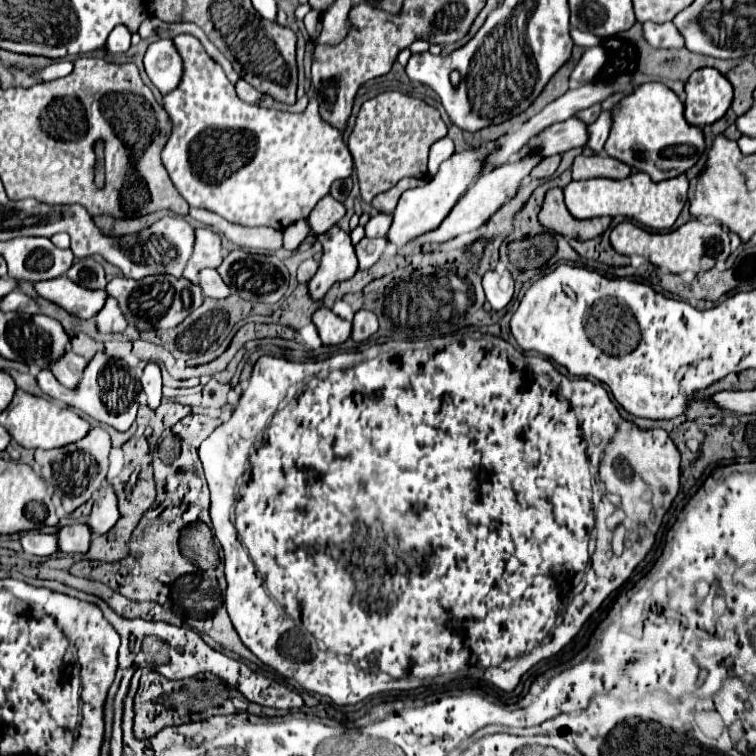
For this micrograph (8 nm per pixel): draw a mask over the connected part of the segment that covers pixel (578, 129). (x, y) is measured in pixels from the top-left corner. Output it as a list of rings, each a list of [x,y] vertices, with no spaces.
[[[572,117],[568,121],[554,123],[546,131],[542,131],[542,135],[536,137],[524,151],[542,149],[542,155],[550,157],[556,153],[566,153],[574,147],[584,147],[588,143],[588,139],[590,139],[588,123]]]

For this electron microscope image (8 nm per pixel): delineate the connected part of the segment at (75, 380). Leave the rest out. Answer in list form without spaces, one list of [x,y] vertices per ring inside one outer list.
[[[68,349],[68,355],[64,355],[64,359],[60,359],[60,363],[54,363],[50,371],[56,375],[56,379],[64,387],[74,389],[74,387],[78,387],[86,365],[88,365],[88,361],[84,357],[76,355],[72,349]]]

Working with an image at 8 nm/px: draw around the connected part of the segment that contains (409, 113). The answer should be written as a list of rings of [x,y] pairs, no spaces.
[[[386,91],[366,101],[360,107],[356,125],[348,137],[362,199],[370,203],[378,193],[392,189],[404,177],[426,177],[428,149],[446,133],[448,127],[438,109],[422,99],[414,99],[398,91]]]

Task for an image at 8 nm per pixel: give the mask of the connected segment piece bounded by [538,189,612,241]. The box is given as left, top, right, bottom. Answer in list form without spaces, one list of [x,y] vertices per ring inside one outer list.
[[[550,189],[546,193],[538,219],[546,229],[556,231],[570,239],[580,239],[580,241],[590,241],[594,237],[600,237],[612,223],[610,217],[596,217],[596,219],[586,219],[586,221],[574,219],[564,205],[562,189]]]

